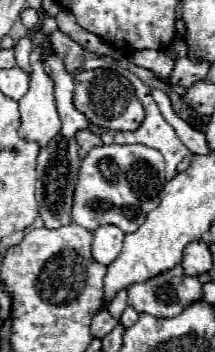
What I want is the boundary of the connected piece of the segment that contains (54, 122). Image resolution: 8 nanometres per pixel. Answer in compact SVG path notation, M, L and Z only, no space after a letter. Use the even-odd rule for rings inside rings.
M32 47L30 53L30 91L18 101L22 115L18 135L22 139L36 141L40 147L46 147L60 131L60 117L54 105L54 83L42 69L40 51L40 47Z

